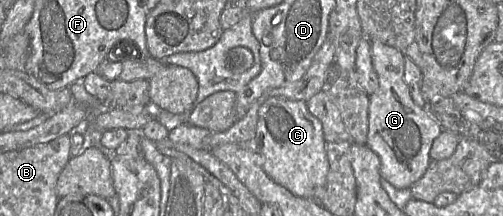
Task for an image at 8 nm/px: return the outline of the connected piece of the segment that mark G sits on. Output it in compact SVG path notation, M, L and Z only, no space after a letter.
M370 40L370 53L379 86L369 95L367 145L380 159L381 177L395 188L409 189L426 172L430 149L443 128L426 108L414 103L404 80L404 53L378 40Z

